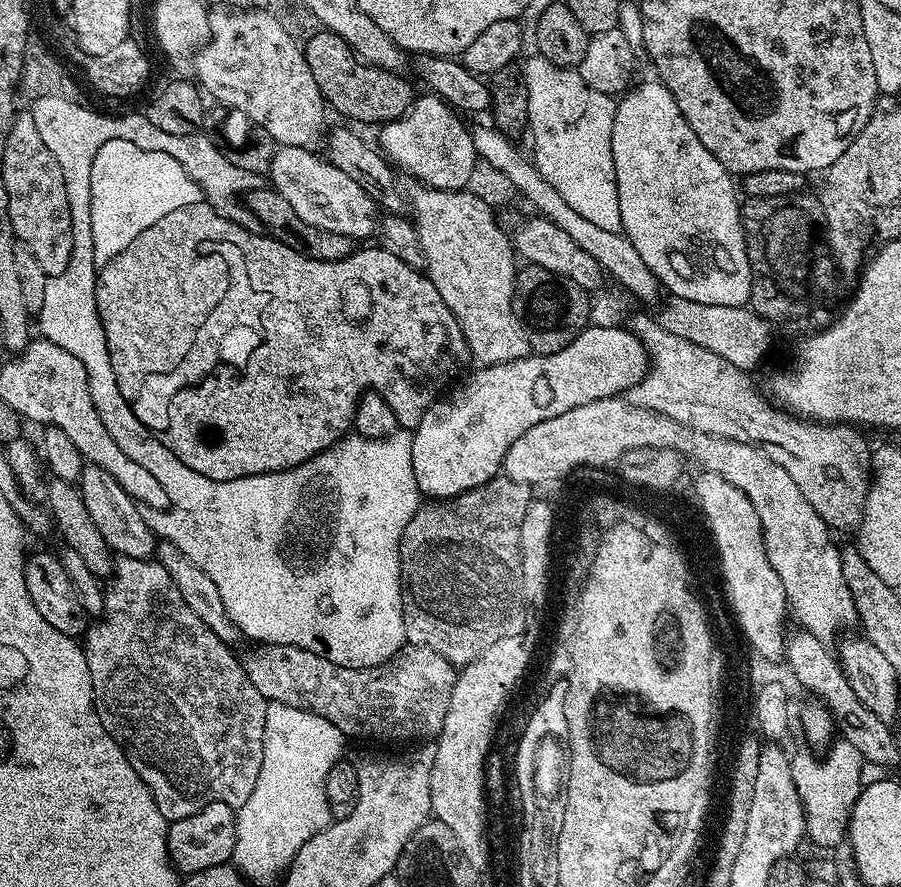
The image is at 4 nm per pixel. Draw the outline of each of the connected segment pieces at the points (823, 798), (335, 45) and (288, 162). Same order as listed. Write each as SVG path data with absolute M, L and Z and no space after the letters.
M841 738L821 755L825 755L821 760L816 757L819 755L808 750L803 751L797 756L793 755L791 761L794 786L798 790L798 798L804 811L804 830L809 841L812 839L820 850L827 850L838 838L846 836L852 807L860 796L860 775L866 768L866 761L857 747Z
M316 30L308 41L303 41L302 47L306 62L310 66L310 74L314 74L314 82L318 82L318 90L324 96L325 105L331 111L333 108L338 115L349 116L350 119L357 120L360 124L383 126L390 120L398 120L401 116L405 116L412 107L414 95L412 96L411 86L403 80L403 75L387 72L381 68L375 68L372 64L364 63L356 57L349 44L342 42L342 38L338 38L338 34Z
M298 146L277 147L272 165L267 175L272 179L271 187L290 206L294 206L302 222L318 226L318 230L330 230L330 234L348 236L354 242L364 242L367 236L375 237L378 232L378 206L347 174L342 174L338 166L328 163L323 155L310 148Z

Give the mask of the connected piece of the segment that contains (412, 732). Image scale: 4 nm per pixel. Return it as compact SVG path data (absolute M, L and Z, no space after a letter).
M260 642L240 656L240 665L264 700L305 708L329 720L337 733L345 737L361 736L384 744L435 741L446 722L450 694L458 675L442 654L417 644L401 648L396 656L377 668L351 668L293 644Z

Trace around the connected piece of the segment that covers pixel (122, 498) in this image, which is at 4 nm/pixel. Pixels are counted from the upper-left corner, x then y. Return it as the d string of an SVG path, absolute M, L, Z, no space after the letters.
M85 463L78 487L82 494L82 502L86 502L86 510L94 521L94 526L98 526L98 531L102 534L102 538L106 538L113 553L143 560L155 557L158 537L144 519L141 505L133 500L130 494L126 494L126 490L122 490L116 479L106 474L106 470L102 470L102 466Z

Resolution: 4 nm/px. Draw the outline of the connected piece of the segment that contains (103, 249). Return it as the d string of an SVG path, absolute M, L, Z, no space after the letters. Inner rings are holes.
M116 140L116 144L108 144L108 148L102 148L104 152L100 152L100 156L94 156L96 168L90 168L92 178L90 223L94 234L94 254L96 263L99 265L96 273L98 318L106 334L106 342L114 361L114 371L119 379L120 388L128 400L132 401L135 416L148 428L156 426L156 428L170 430L168 434L172 438L168 438L168 442L172 442L172 448L184 458L184 464L190 466L190 470L211 480L241 480L254 474L290 470L314 458L320 452L333 448L338 441L349 435L360 396L369 390L382 390L386 402L397 416L399 427L404 430L414 430L418 422L422 422L422 414L426 414L429 406L449 387L447 384L451 382L452 376L459 377L469 367L467 364L470 364L470 353L466 338L462 334L462 326L458 326L458 318L450 314L450 306L442 302L442 294L434 290L434 282L430 282L421 269L406 266L406 262L394 258L390 250L379 246L373 246L373 248L360 246L346 258L334 262L322 262L290 250L290 246L273 240L267 234L252 232L236 224L227 218L225 213L218 212L215 208L196 208L196 212L172 212L172 208L203 200L205 198L203 190L196 185L193 178L190 178L186 170L177 167L177 163L173 163L173 156L170 154L156 156L156 151L132 148L132 146L133 144L120 144L120 140ZM245 278L254 282L250 282L248 286L236 284L236 286L230 286L226 292L218 292L223 284L228 284L228 280ZM268 279L284 280L284 300L280 300L280 312L276 312L276 316L296 316L296 336L284 336L284 332L280 332L280 336L272 336L272 348L258 348L260 310L268 302L266 294L268 288L272 288ZM304 312L312 312L312 320L308 320L308 324L304 324ZM169 352L184 353L180 356L181 361L176 360L170 364ZM198 432L202 432L202 440L196 436Z

